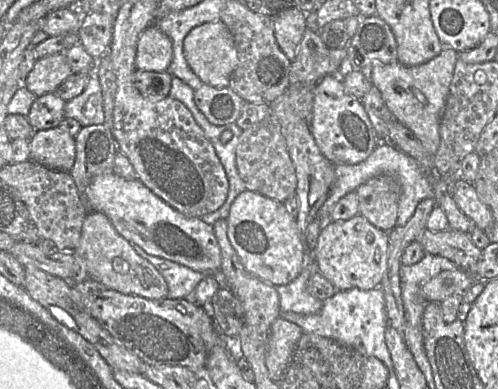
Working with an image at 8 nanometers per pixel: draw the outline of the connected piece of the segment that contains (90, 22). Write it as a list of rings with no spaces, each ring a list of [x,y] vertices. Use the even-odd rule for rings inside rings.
[[[104,13],[81,14],[79,39],[87,53],[99,60],[108,52],[115,17]]]

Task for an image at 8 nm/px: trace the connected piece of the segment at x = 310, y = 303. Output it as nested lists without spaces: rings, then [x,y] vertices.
[[[309,251],[309,264],[306,264],[306,257],[305,257],[305,265],[301,273],[290,283],[275,287],[276,291],[279,294],[279,304],[280,304],[281,312],[293,312],[297,314],[311,315],[320,311],[323,305],[323,301],[315,298],[309,293],[307,288],[309,278],[310,278],[310,251]]]

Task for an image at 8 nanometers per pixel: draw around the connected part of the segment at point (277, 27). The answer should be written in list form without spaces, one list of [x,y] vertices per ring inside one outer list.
[[[291,5],[275,14],[272,24],[277,44],[292,62],[306,29],[306,13]]]

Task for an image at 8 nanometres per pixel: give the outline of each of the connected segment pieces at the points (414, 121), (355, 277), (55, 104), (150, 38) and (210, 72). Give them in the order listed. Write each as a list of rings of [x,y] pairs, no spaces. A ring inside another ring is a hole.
[[[444,47],[433,59],[418,66],[405,66],[396,61],[376,63],[370,69],[370,81],[380,91],[395,119],[409,128],[433,156],[440,143],[440,121],[457,60],[458,52]]]
[[[358,214],[348,220],[332,221],[321,228],[313,253],[318,271],[337,290],[379,288],[388,261],[389,234]]]
[[[55,93],[37,96],[31,105],[27,118],[34,130],[45,130],[58,127],[65,118],[66,101]]]
[[[154,22],[138,39],[135,66],[142,71],[168,71],[172,58],[172,41]]]
[[[221,20],[194,27],[185,37],[183,49],[188,65],[204,84],[216,88],[229,87],[231,75],[238,63],[238,52],[231,32]]]

